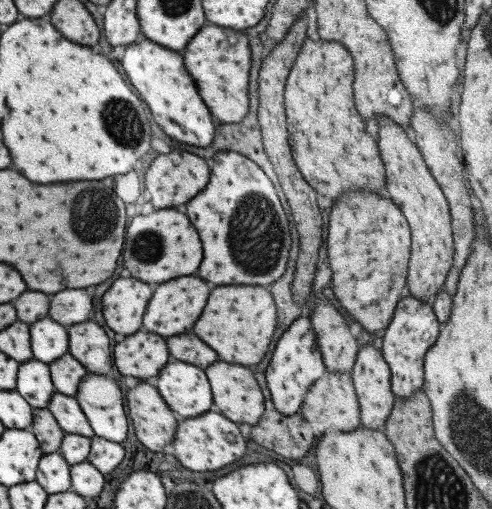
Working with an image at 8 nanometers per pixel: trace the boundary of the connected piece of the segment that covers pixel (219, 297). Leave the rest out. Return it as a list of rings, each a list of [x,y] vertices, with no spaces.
[[[252,285],[214,287],[192,331],[210,349],[214,349],[222,361],[254,365],[268,351],[270,335],[274,331],[274,303],[270,299],[270,293],[262,287]]]

